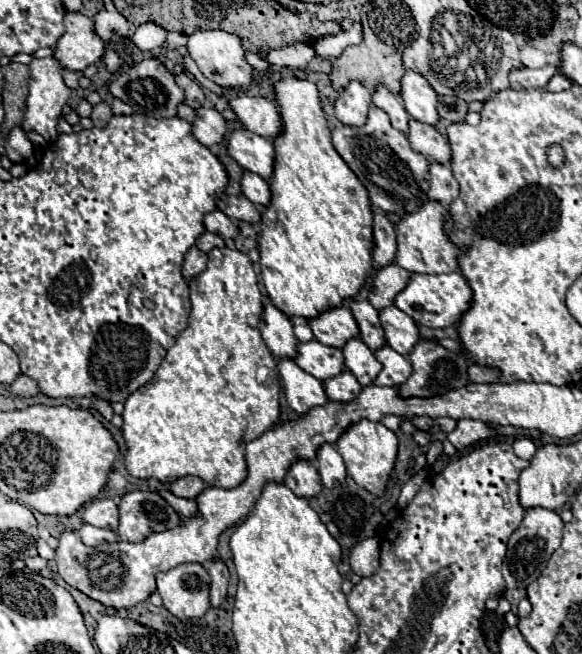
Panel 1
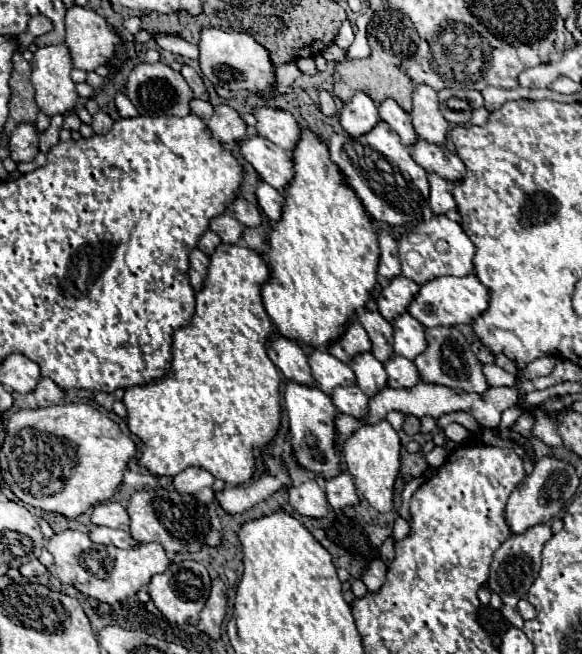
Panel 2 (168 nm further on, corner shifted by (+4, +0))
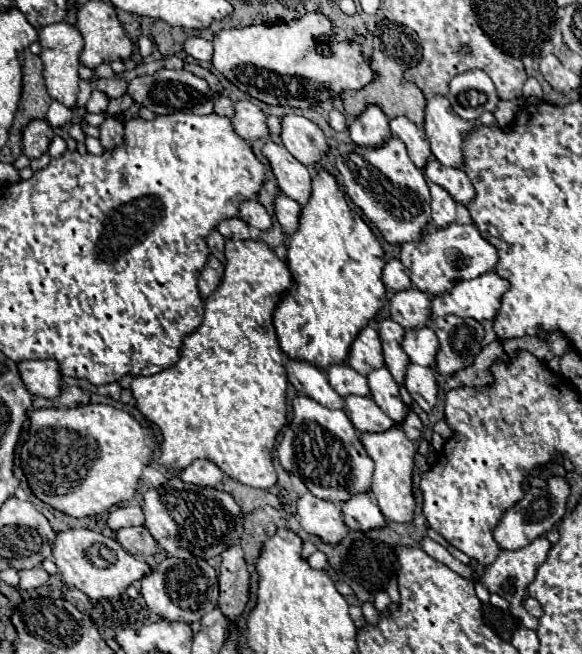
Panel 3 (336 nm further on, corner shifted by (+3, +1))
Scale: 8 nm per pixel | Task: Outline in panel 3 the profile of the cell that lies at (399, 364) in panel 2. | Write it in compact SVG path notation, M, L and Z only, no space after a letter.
M409 365L405 375L405 387L415 399L415 403L425 411L431 413L437 405L437 381L435 371L421 365Z

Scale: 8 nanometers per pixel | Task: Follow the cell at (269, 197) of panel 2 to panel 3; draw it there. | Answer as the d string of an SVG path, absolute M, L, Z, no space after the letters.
M279 195L275 199L275 215L287 235L295 233L295 225L299 225L299 209L301 205L289 199L287 195Z

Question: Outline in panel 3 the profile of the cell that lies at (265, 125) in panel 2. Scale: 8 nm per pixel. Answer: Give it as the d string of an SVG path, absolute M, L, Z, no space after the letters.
M293 113L283 117L281 139L285 149L307 167L317 165L329 153L327 137L323 131L313 121Z

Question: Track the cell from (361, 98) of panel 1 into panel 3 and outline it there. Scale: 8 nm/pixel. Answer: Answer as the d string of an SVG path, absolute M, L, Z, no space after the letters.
M369 105L351 125L349 125L349 131L351 131L351 139L355 145L359 147L367 147L367 149L377 149L379 145L383 145L389 137L391 137L391 131L389 131L389 119L387 115L375 107L375 105Z

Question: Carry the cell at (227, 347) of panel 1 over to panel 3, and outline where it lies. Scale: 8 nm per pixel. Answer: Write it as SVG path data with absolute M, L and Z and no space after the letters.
M227 241L225 245L225 257L227 257L227 265L225 265L225 275L221 279L221 285L217 287L217 291L205 299L205 315L203 315L203 321L201 325L185 337L183 341L183 347L181 347L181 359L161 371L161 373L155 373L155 375L137 375L131 383L131 391L133 391L133 397L137 399L137 409L151 421L155 423L161 433L163 433L163 443L161 443L161 463L165 463L167 467L171 469L185 469L187 465L191 465L191 461L195 459L211 459L213 463L219 465L221 471L225 471L229 477L245 483L245 485L251 485L251 487L273 487L277 483L277 475L275 475L275 467L273 467L273 447L275 447L275 437L277 433L281 431L281 427L287 423L287 371L285 371L285 361L287 361L287 355L281 351L279 347L279 341L277 341L277 335L275 335L275 327L273 327L273 313L275 313L275 307L279 305L283 293L287 293L291 287L293 287L293 275L287 267L285 261L281 261L263 241Z

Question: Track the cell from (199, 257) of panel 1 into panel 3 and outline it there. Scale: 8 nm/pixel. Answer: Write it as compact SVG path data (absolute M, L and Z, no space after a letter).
M209 257L205 269L201 271L199 275L199 291L201 291L201 297L207 299L219 285L221 277L223 277L223 263L217 259L217 257Z

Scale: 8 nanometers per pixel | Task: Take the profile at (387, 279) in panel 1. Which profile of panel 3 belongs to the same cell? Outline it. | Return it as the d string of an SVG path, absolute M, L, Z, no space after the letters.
M415 287L407 289L407 291L399 291L399 293L395 293L395 297L391 299L391 305L389 305L391 319L397 321L405 329L417 329L417 327L429 325L431 313L427 309L427 303L429 303L427 293L415 289Z

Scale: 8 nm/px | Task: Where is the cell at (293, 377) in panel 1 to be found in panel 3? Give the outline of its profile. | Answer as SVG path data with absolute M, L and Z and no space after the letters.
M297 397L293 401L293 421L283 433L277 455L281 467L287 473L299 475L305 487L323 501L343 503L355 493L371 491L373 461L367 457L351 419L345 411L327 409L309 397Z

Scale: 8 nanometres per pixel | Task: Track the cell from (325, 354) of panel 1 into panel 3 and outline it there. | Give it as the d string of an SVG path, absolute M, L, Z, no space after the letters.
M333 365L327 369L327 379L331 383L331 387L341 395L341 397L349 397L349 395L361 395L361 397L371 397L371 391L367 389L367 379L359 373L355 373L355 369L351 369L349 365Z

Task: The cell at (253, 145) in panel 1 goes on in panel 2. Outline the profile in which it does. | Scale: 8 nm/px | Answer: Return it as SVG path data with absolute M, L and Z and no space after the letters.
M262 136L244 138L240 142L240 154L246 162L254 166L258 176L274 186L276 190L284 190L292 180L292 158L286 150L278 148L270 140Z

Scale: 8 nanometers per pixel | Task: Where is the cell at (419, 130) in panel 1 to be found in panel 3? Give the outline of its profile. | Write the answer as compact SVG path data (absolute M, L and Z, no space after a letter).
M437 159L429 161L427 167L423 169L423 173L437 183L439 187L447 189L447 193L461 205L469 205L475 199L475 189L469 181L469 177L465 175L463 169L453 169L453 167L445 167L441 165Z

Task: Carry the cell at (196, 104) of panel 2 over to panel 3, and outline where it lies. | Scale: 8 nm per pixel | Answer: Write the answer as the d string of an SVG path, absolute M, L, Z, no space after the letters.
M219 97L215 101L215 113L217 115L223 115L223 117L233 117L235 115L235 107L233 107L233 101L229 97Z

